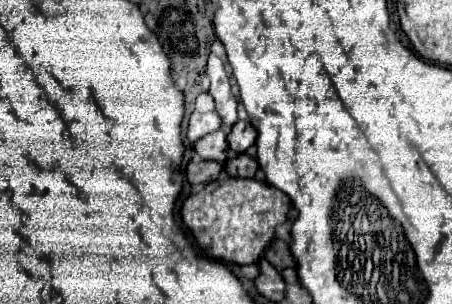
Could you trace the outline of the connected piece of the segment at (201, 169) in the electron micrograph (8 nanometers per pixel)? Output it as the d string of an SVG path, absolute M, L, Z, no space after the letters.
M198 160L196 162L190 162L188 164L188 180L190 184L208 184L208 182L214 182L220 172L224 170L224 164L222 162L208 162L208 160Z

